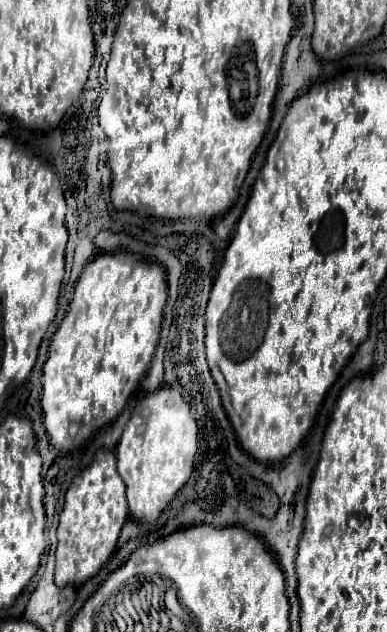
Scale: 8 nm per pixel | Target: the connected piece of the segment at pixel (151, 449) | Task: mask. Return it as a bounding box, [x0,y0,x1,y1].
[116,388,198,526]

